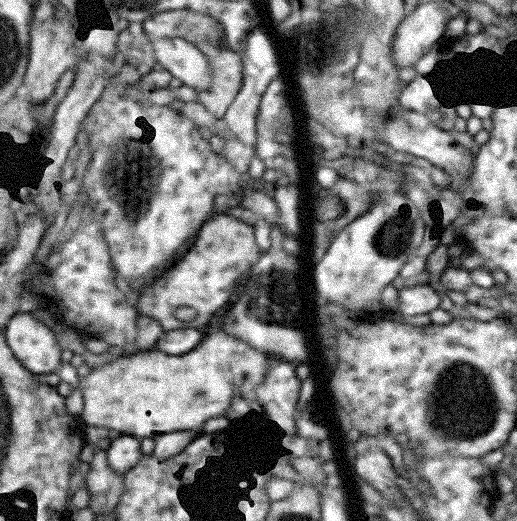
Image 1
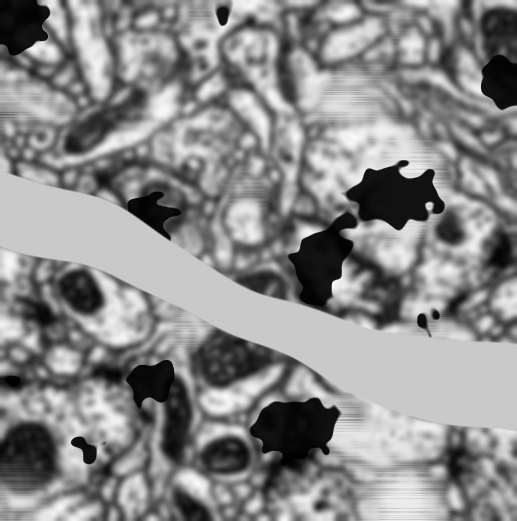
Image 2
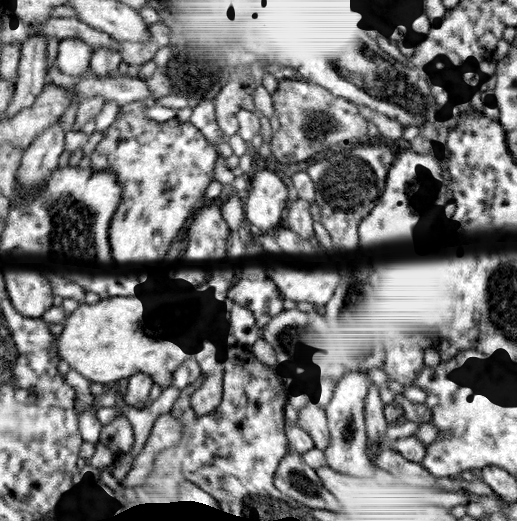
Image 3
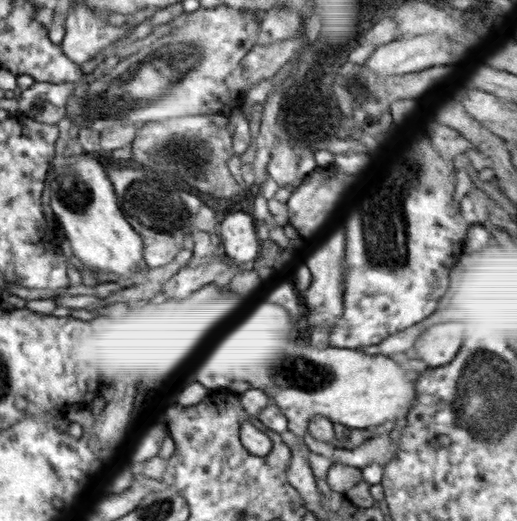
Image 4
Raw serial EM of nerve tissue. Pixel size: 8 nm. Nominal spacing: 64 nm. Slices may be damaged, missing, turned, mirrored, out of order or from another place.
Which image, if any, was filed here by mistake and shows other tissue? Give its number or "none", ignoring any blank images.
none

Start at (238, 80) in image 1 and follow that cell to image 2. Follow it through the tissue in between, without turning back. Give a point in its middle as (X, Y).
(305, 85)

